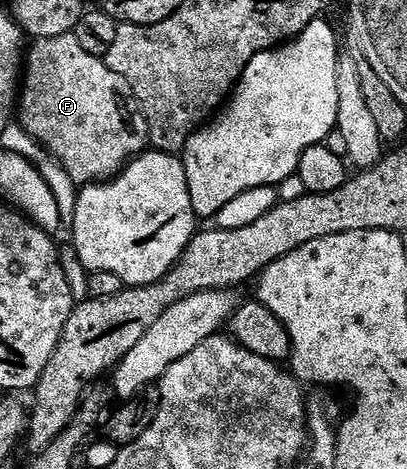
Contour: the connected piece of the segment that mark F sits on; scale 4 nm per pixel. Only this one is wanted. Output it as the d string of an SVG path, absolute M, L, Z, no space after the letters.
M65 34L55 38L39 38L33 45L31 50L29 47L24 58L24 77L20 82L20 97L16 102L16 118L22 129L27 130L38 141L39 146L45 148L62 165L64 172L68 172L68 176L76 184L97 184L113 178L116 174L121 174L126 163L134 161L148 146L146 121L138 102L134 99L130 85L119 74L112 72L112 68L108 68L103 59L84 52L84 48L80 48L80 40L76 40L74 34Z

